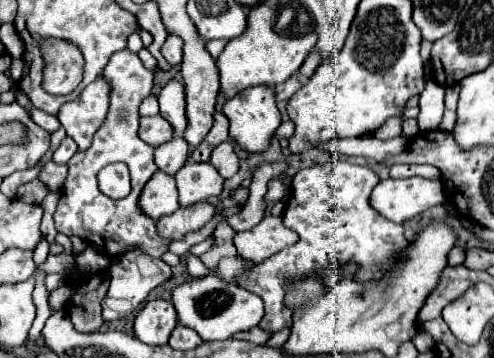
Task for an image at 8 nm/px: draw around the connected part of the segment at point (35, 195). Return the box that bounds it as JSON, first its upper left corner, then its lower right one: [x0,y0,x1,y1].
[18,181,50,203]

